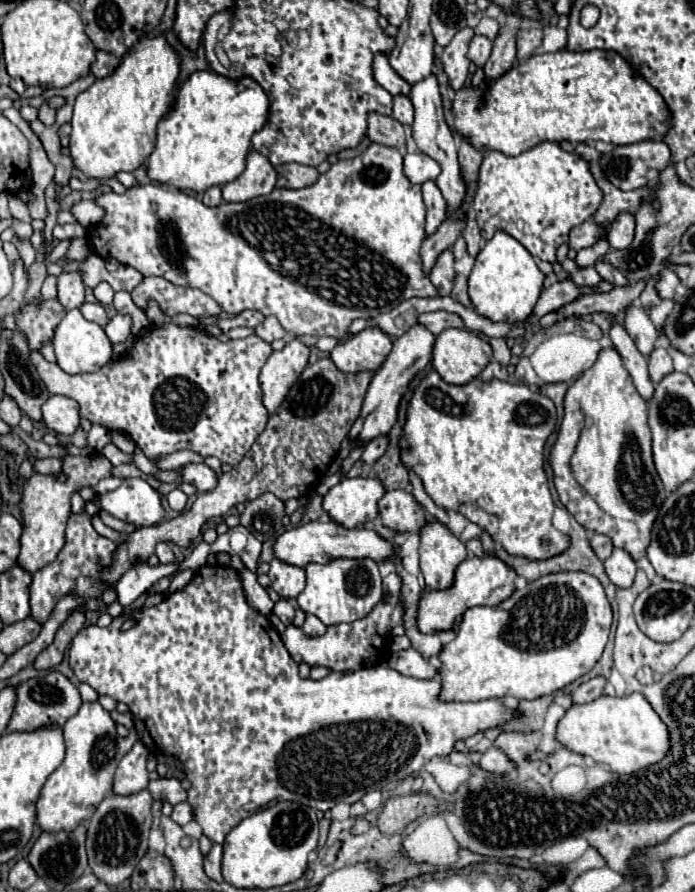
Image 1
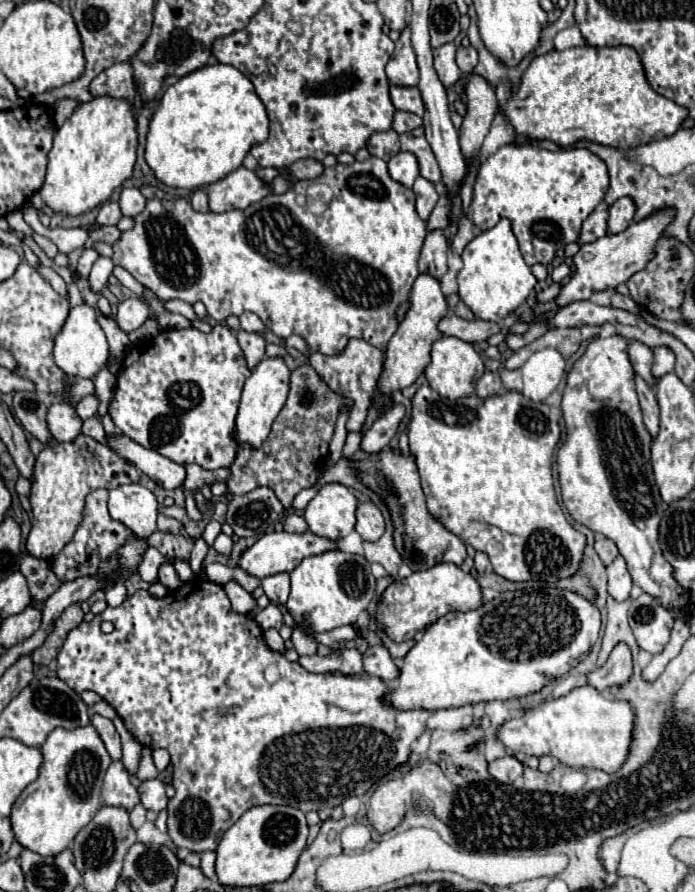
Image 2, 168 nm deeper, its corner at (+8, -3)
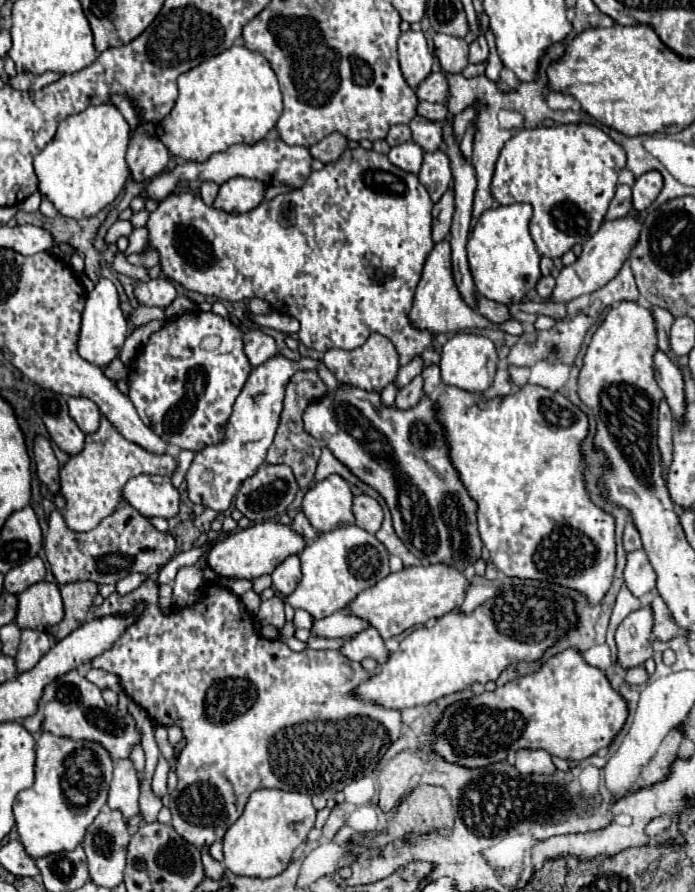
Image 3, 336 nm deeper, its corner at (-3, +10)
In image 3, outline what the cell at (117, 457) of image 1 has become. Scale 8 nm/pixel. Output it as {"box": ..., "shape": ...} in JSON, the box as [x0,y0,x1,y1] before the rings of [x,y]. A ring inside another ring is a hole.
{"box":[186,355,298,509],"shape":[[[276,355],[250,371],[250,377],[244,383],[244,389],[234,401],[224,441],[216,445],[206,445],[202,451],[198,451],[186,473],[188,497],[192,503],[200,503],[210,509],[230,507],[240,485],[248,477],[252,477],[252,473],[256,473],[256,469],[264,463],[266,451],[272,445],[272,439],[280,421],[284,389],[296,371],[298,371],[298,365],[282,355]]]}

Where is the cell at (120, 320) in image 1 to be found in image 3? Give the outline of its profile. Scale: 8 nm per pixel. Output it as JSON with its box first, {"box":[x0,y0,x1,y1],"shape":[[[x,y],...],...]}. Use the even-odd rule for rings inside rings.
{"box":[136,277,176,307],"shape":[[[156,277],[150,281],[140,281],[136,287],[136,299],[140,305],[148,305],[148,307],[168,307],[174,299],[176,299],[176,287],[170,279],[166,277]]]}

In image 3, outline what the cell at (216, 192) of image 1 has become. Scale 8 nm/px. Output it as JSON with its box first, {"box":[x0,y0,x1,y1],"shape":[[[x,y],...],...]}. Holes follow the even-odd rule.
{"box":[200,181,218,205],"shape":[[[212,181],[202,183],[202,187],[200,187],[200,197],[202,197],[202,201],[204,201],[206,205],[212,205],[214,199],[216,199],[216,195],[218,195],[218,185],[216,185],[216,183],[212,183]]]}

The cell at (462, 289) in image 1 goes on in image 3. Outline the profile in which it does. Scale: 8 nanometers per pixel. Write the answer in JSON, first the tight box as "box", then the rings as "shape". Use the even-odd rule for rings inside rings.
{"box":[478,295,512,323],"shape":[[[478,295],[478,313],[484,315],[490,323],[506,323],[512,319],[512,315],[508,313],[508,305],[500,305],[480,295]]]}

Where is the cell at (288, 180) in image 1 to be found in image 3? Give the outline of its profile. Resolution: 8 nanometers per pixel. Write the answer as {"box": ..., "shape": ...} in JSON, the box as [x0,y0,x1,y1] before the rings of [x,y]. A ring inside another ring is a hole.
{"box":[310,133,348,163],"shape":[[[330,133],[328,137],[324,137],[324,141],[316,143],[310,147],[310,153],[314,155],[314,159],[320,159],[322,163],[332,163],[336,161],[348,147],[348,139],[340,133]]]}

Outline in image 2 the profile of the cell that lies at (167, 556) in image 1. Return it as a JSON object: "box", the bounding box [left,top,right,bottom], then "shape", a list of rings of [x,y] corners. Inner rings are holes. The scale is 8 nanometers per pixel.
{"box":[159,562,181,590],"shape":[[[165,562],[165,564],[159,566],[159,582],[161,582],[163,586],[167,586],[169,590],[173,590],[173,588],[177,588],[177,586],[181,584],[181,580],[177,578],[175,568],[173,568],[171,562]]]}

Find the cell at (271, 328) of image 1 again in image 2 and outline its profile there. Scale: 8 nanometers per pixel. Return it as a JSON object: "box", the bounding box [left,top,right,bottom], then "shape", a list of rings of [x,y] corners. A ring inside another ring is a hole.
{"box":[237,330,265,368],"shape":[[[239,330],[237,340],[239,340],[239,346],[241,346],[243,354],[245,354],[247,366],[255,368],[265,358],[265,338],[259,332]]]}

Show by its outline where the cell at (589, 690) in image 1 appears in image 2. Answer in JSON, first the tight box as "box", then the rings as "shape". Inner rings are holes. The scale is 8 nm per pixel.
{"box":[587,644,631,692],"shape":[[[625,644],[615,646],[605,666],[587,674],[587,684],[603,692],[609,686],[623,684],[631,676],[631,650]]]}

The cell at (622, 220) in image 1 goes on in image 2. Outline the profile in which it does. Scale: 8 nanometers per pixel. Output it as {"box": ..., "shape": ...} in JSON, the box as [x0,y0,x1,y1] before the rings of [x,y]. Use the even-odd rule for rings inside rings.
{"box":[607,198,635,234],"shape":[[[621,198],[609,208],[609,220],[607,220],[607,234],[619,234],[629,226],[633,220],[635,204],[631,198]]]}

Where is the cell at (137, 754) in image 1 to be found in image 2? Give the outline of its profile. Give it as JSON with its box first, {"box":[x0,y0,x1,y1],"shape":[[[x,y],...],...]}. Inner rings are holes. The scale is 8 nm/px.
{"box":[103,762,139,810],"shape":[[[113,762],[103,780],[103,802],[107,806],[121,806],[133,810],[139,804],[139,792],[129,782],[129,772],[121,762]]]}

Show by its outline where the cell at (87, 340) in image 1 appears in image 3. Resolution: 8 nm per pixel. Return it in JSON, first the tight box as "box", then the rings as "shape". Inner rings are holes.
{"box":[78,277,128,367],"shape":[[[100,277],[96,287],[86,299],[86,307],[82,313],[82,329],[80,329],[80,341],[78,341],[78,353],[90,361],[92,365],[106,367],[114,357],[120,355],[120,349],[126,341],[128,335],[128,325],[126,325],[126,315],[120,307],[120,295],[116,285],[110,279]]]}

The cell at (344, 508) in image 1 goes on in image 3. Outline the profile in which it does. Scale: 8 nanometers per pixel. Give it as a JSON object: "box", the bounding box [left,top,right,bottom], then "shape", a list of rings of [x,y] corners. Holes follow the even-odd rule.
{"box":[302,475,352,531],"shape":[[[330,475],[312,485],[302,499],[302,513],[316,531],[352,525],[352,491],[340,475]]]}

